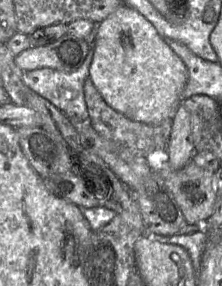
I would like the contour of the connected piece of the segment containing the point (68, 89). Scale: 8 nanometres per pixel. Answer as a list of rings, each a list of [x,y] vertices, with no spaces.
[[[89,44],[89,52],[83,64],[74,72],[64,72],[51,68],[25,71],[23,83],[39,96],[48,100],[68,118],[88,120],[84,97],[84,83],[90,78],[90,65],[94,54],[94,44]]]

